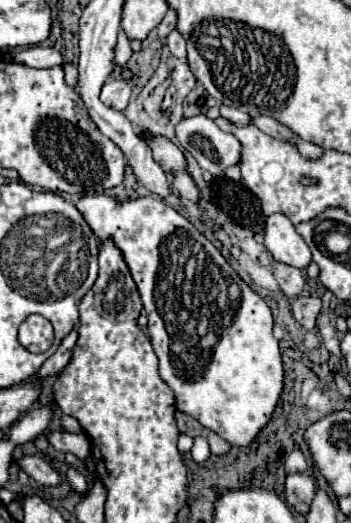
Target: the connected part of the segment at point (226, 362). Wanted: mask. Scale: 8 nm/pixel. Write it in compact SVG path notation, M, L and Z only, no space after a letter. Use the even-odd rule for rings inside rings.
M88 193L75 202L75 208L83 214L83 218L91 226L91 230L95 232L95 236L101 242L113 240L115 246L121 250L123 260L127 262L129 272L131 272L131 276L133 276L133 280L137 284L139 294L141 294L143 308L145 308L145 312L149 316L149 338L151 338L153 350L155 350L155 354L159 358L159 372L161 372L161 378L175 392L177 410L193 416L199 424L203 424L205 428L217 432L231 446L249 446L255 440L255 436L267 426L267 422L273 418L273 412L275 412L275 408L279 404L279 398L281 398L281 392L283 392L283 380L285 380L279 340L273 336L273 324L275 322L273 322L273 314L271 314L271 308L267 306L267 302L241 280L241 276L231 268L231 264L221 256L221 252L187 218L183 218L177 210L167 206L159 196L143 196L143 198L119 200L119 198L105 196L102 193Z

